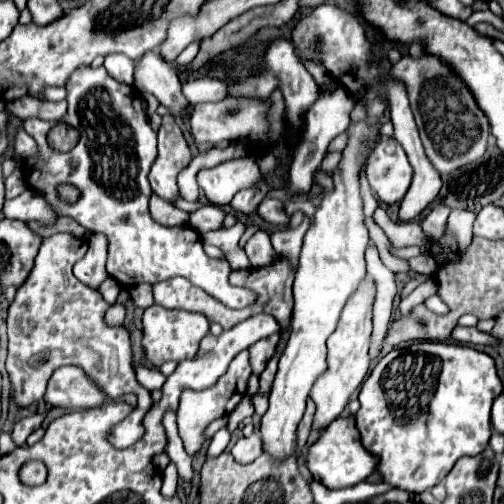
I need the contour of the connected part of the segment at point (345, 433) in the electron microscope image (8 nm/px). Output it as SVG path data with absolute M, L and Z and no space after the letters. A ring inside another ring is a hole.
M354 416L336 418L308 450L308 470L312 478L328 488L356 486L358 482L364 482L376 470L376 466L378 466L378 456L366 452L366 448L362 446Z

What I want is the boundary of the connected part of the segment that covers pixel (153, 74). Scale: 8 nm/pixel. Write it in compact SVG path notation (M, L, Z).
M150 50L140 60L136 60L134 88L154 94L162 106L174 112L174 116L186 116L188 102L182 94L178 72L170 62L162 60L156 50Z

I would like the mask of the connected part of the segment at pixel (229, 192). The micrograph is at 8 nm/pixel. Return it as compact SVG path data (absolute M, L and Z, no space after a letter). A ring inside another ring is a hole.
M246 156L222 162L214 168L202 168L196 180L212 204L226 206L238 190L260 180L260 168L252 156Z

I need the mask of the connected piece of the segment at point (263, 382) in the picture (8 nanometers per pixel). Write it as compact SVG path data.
M274 354L274 358L272 358L270 364L268 364L268 368L266 368L266 370L262 372L262 376L260 376L260 392L262 392L262 394L268 394L270 388L272 388L272 380L274 380L274 374L276 374L278 358L280 358L280 354Z

